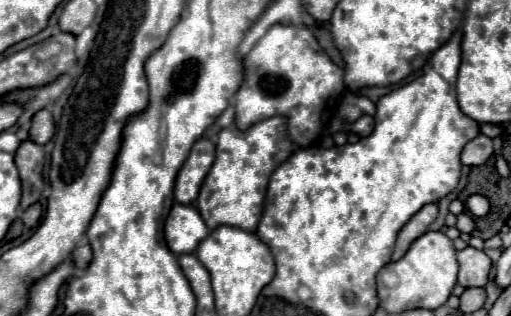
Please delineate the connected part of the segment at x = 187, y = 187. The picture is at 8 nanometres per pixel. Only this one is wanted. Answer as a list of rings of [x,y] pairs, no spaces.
[[[201,138],[191,148],[189,158],[179,170],[175,182],[175,200],[177,202],[193,202],[199,194],[203,178],[207,176],[211,164],[215,160],[215,144],[207,138]]]

